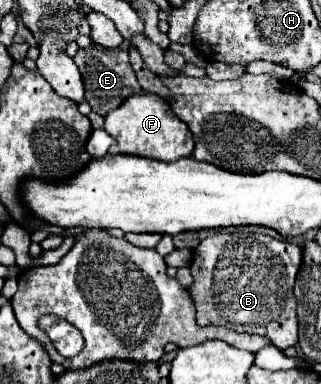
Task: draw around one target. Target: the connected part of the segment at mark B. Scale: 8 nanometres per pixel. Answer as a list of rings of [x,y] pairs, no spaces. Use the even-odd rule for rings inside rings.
[[[217,233],[205,237],[199,247],[193,251],[193,285],[191,297],[197,307],[197,325],[221,325],[239,333],[255,333],[273,341],[281,351],[287,347],[295,347],[297,343],[297,313],[295,313],[295,295],[293,283],[299,271],[303,253],[301,247],[287,243],[283,239],[275,239],[263,233]]]

